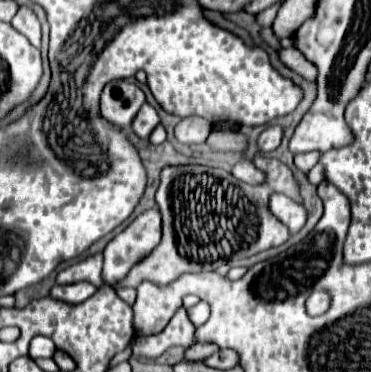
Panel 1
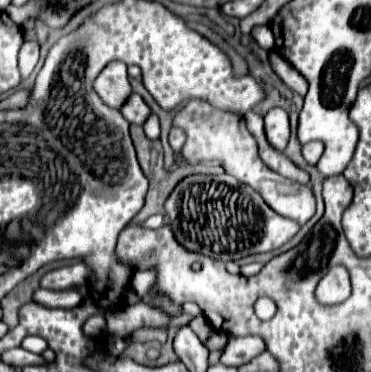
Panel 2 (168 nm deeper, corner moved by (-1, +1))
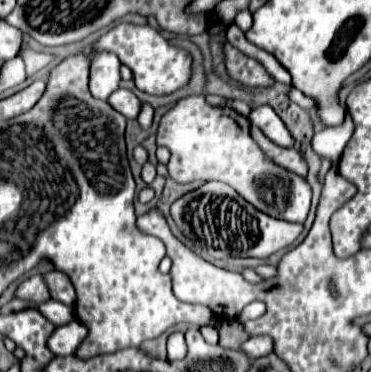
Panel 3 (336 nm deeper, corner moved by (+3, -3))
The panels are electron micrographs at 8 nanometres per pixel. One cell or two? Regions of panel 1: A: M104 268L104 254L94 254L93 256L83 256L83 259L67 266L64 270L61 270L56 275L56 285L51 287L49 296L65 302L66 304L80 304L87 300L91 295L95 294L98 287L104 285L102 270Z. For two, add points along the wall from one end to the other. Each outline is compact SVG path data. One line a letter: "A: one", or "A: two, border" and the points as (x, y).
A: two, border (56, 284), (89, 281), (96, 288)

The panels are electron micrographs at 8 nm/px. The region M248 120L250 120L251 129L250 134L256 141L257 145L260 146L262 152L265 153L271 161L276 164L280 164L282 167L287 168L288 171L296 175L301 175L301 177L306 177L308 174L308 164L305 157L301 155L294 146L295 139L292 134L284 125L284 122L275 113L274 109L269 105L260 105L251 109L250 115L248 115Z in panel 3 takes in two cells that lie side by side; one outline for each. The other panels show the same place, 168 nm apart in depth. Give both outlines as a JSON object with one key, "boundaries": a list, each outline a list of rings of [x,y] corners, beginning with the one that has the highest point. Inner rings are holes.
{"boundaries":[[[[264,104],[254,107],[247,118],[250,120],[251,126],[261,129],[267,139],[270,139],[276,145],[286,148],[294,146],[295,139],[292,134],[269,105]]],[[[251,126],[250,134],[256,141],[257,145],[260,146],[262,152],[265,153],[271,161],[276,164],[280,164],[282,167],[287,168],[288,171],[296,175],[301,175],[301,177],[306,177],[308,174],[308,164],[305,157],[301,155],[295,147],[280,147],[267,139],[266,135],[262,133],[261,129],[258,127]]]]}

